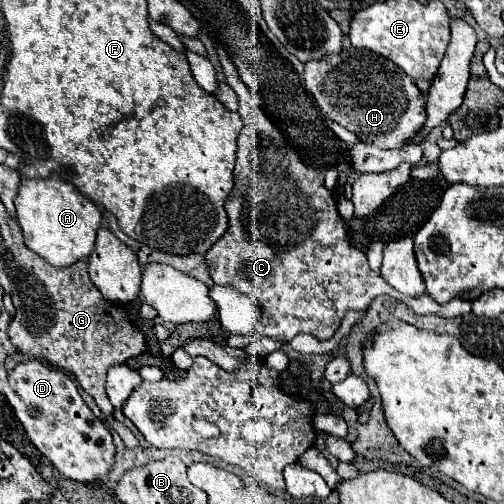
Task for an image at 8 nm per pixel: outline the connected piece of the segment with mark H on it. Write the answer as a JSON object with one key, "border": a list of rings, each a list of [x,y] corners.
{"border":[[[343,44],[343,50],[337,56],[327,56],[327,60],[309,60],[303,78],[305,88],[313,94],[323,114],[357,134],[367,144],[379,144],[379,148],[403,148],[425,124],[425,96],[419,92],[415,82],[391,60],[381,58],[371,50]]]}

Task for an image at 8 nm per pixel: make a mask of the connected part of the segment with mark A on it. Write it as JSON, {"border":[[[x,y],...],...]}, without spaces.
{"border":[[[51,174],[49,178],[21,180],[15,208],[25,244],[49,264],[63,268],[87,258],[93,252],[97,228],[101,224],[101,212],[97,204],[83,196],[77,186],[65,176]]]}

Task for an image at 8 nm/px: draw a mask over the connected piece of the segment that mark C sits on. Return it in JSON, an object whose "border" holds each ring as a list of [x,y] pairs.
{"border":[[[215,42],[215,48],[225,80],[237,94],[237,112],[243,120],[243,130],[237,140],[235,188],[225,200],[229,228],[205,252],[205,262],[215,284],[231,286],[257,300],[261,320],[257,322],[255,334],[275,340],[311,334],[323,342],[337,332],[347,310],[367,310],[377,296],[397,298],[417,314],[469,314],[469,300],[457,298],[447,304],[437,304],[429,294],[409,298],[385,284],[369,268],[367,256],[351,246],[347,238],[345,222],[337,212],[333,194],[325,188],[323,172],[303,164],[299,154],[265,116],[257,98],[245,88],[223,46]]]}

